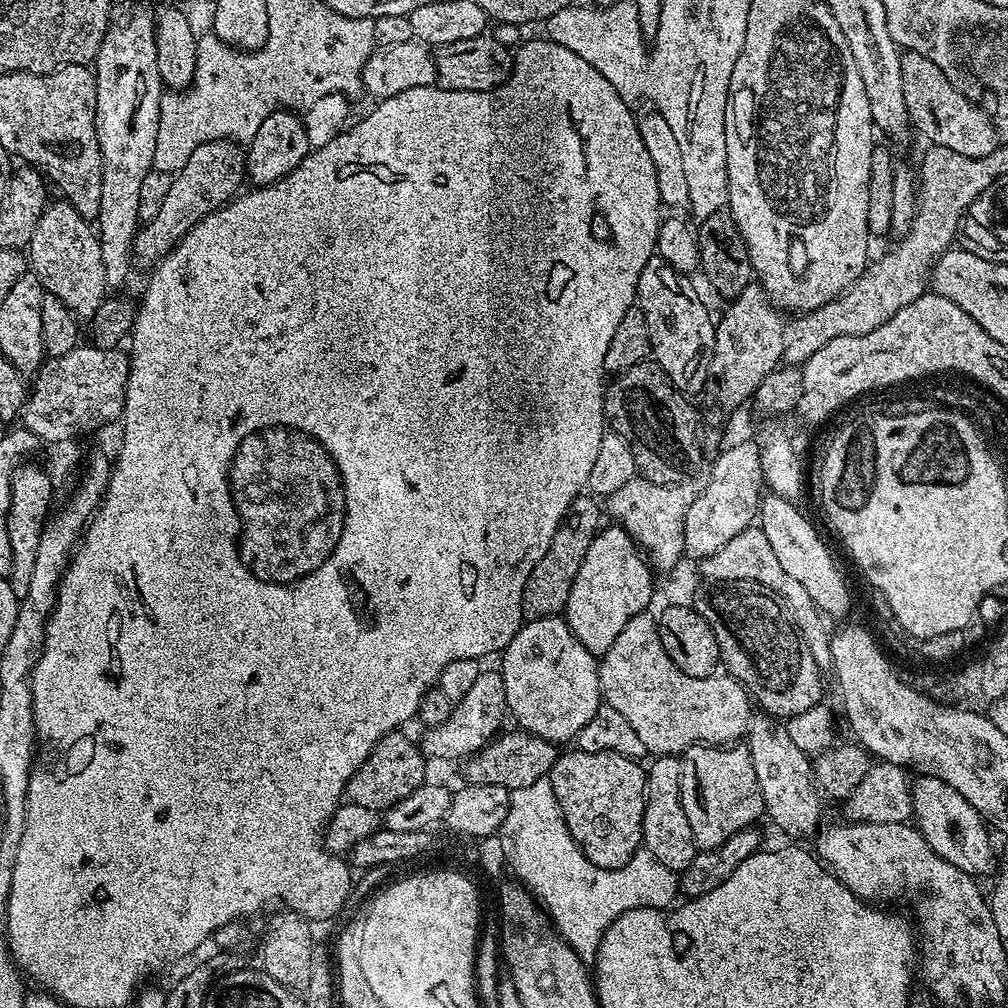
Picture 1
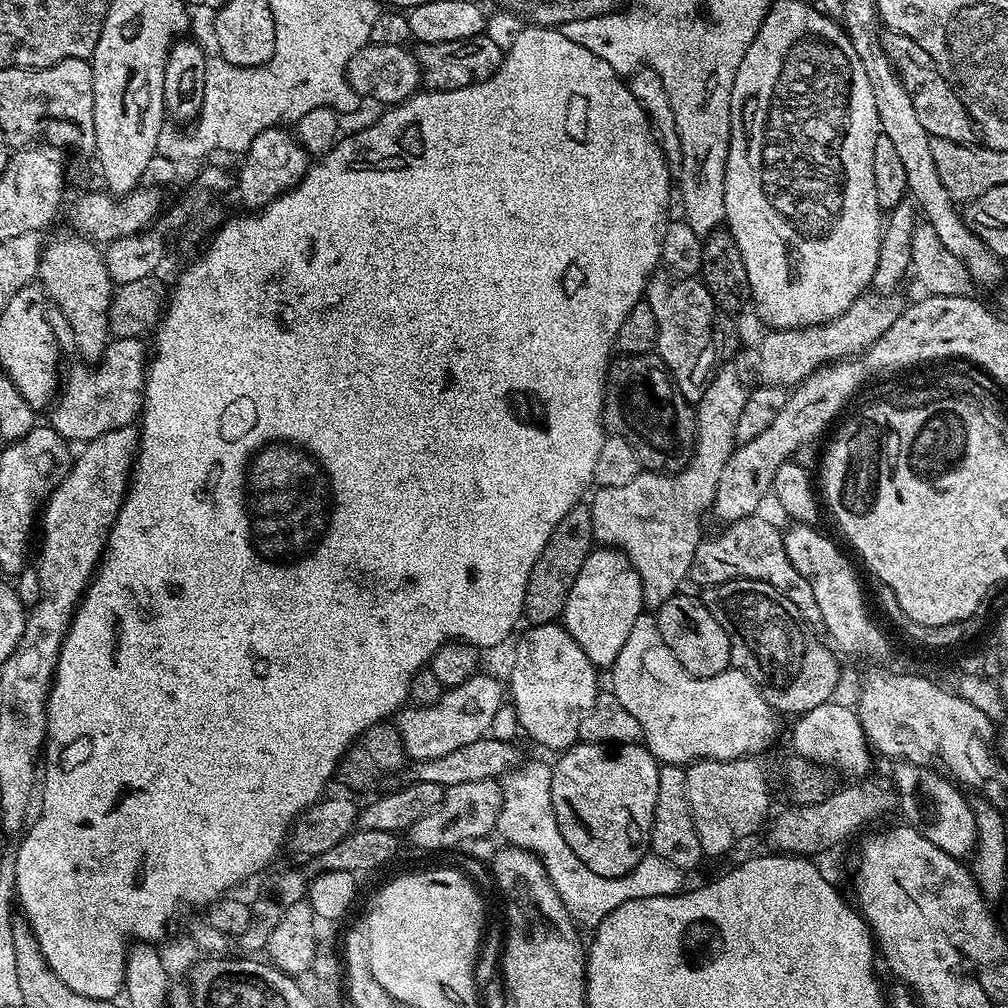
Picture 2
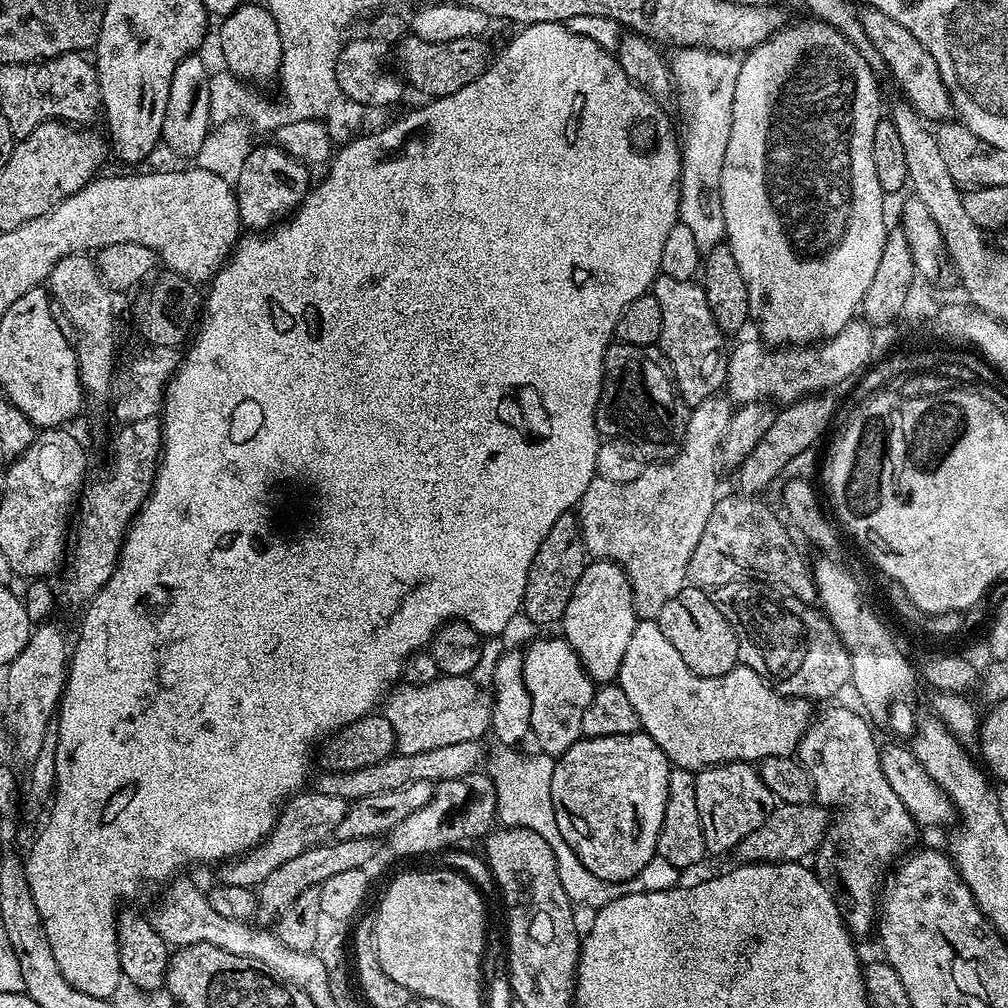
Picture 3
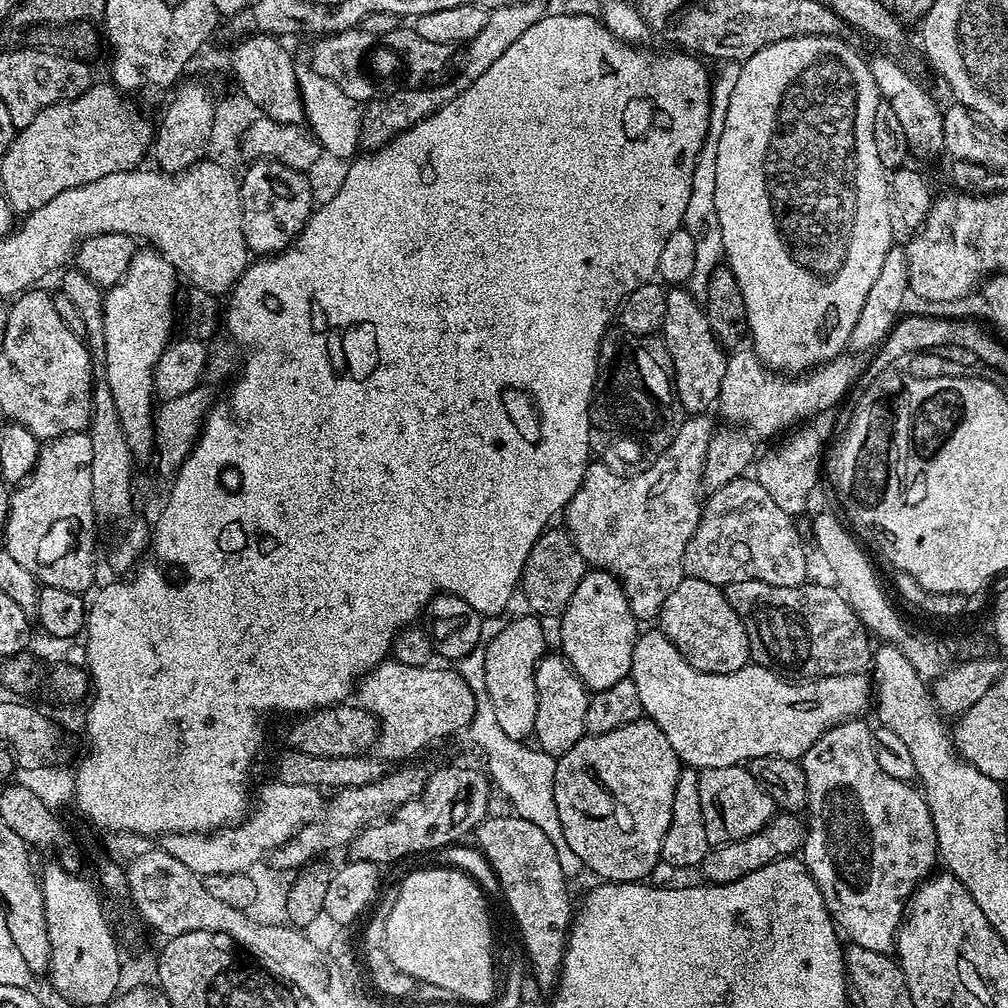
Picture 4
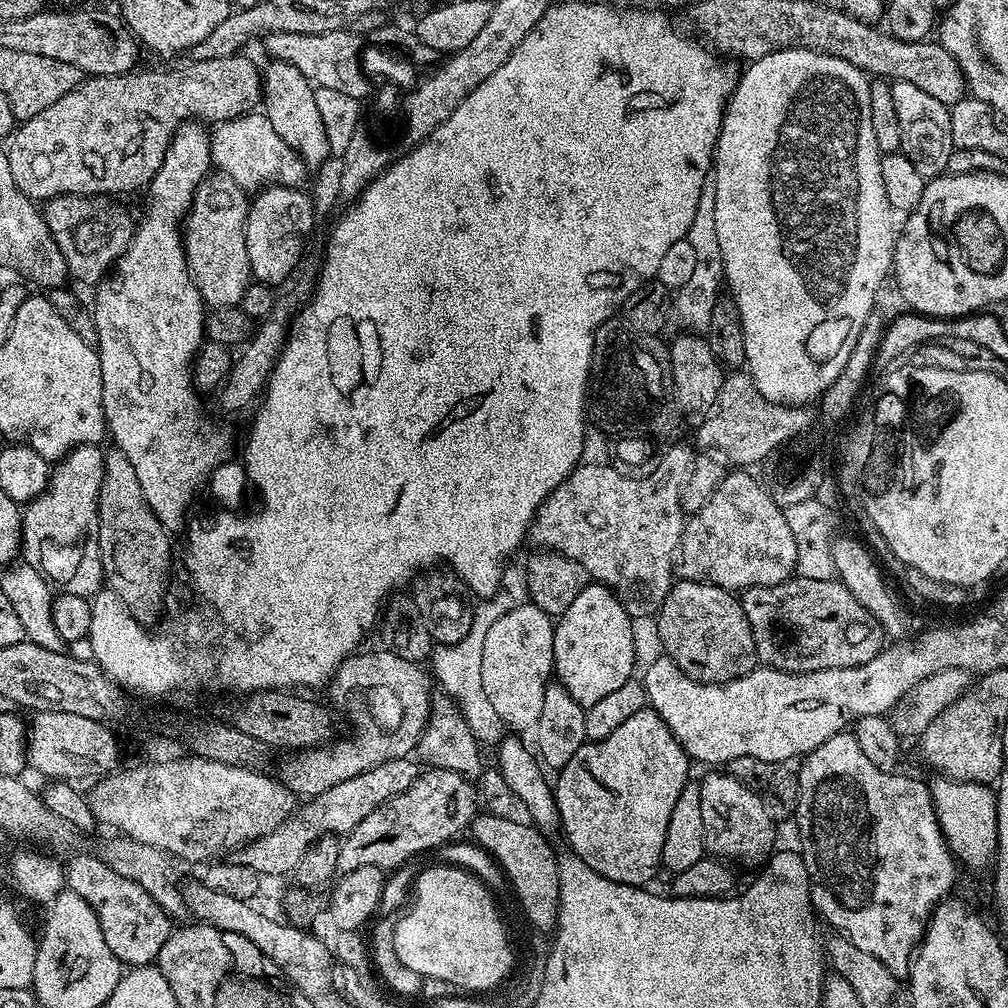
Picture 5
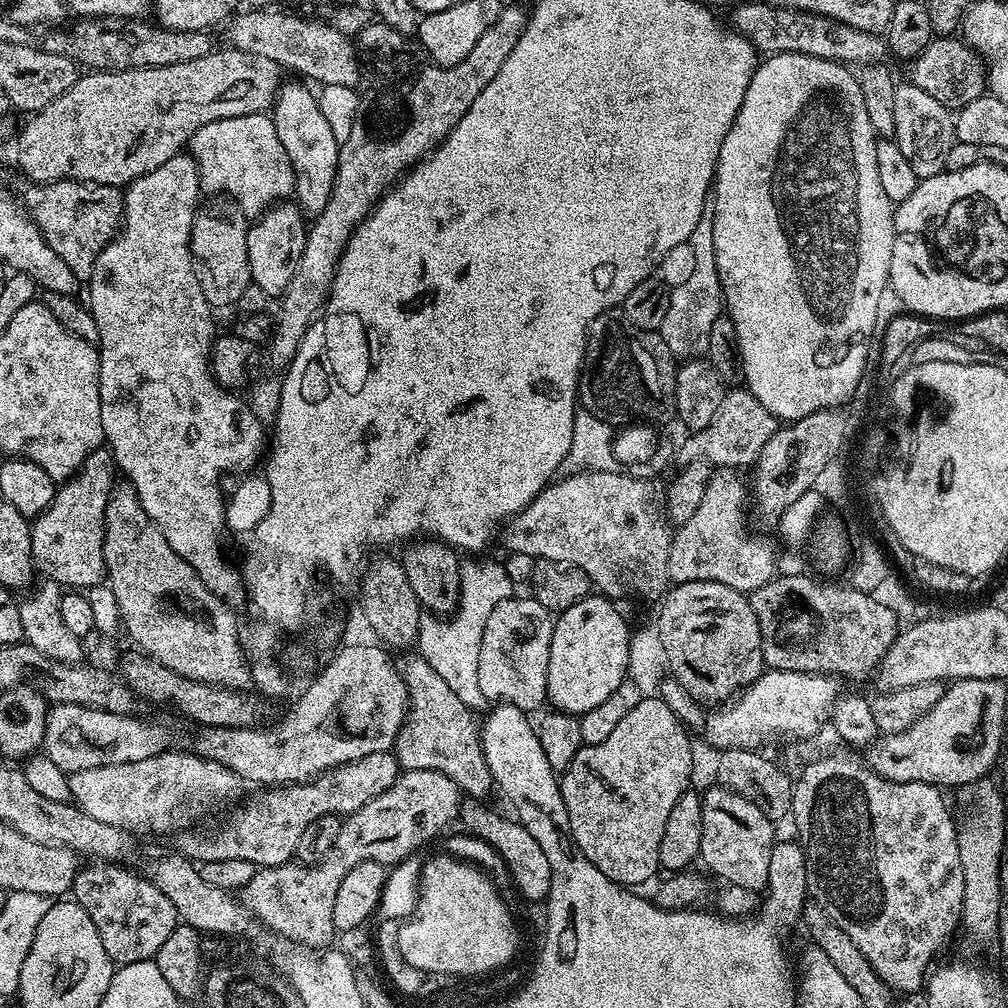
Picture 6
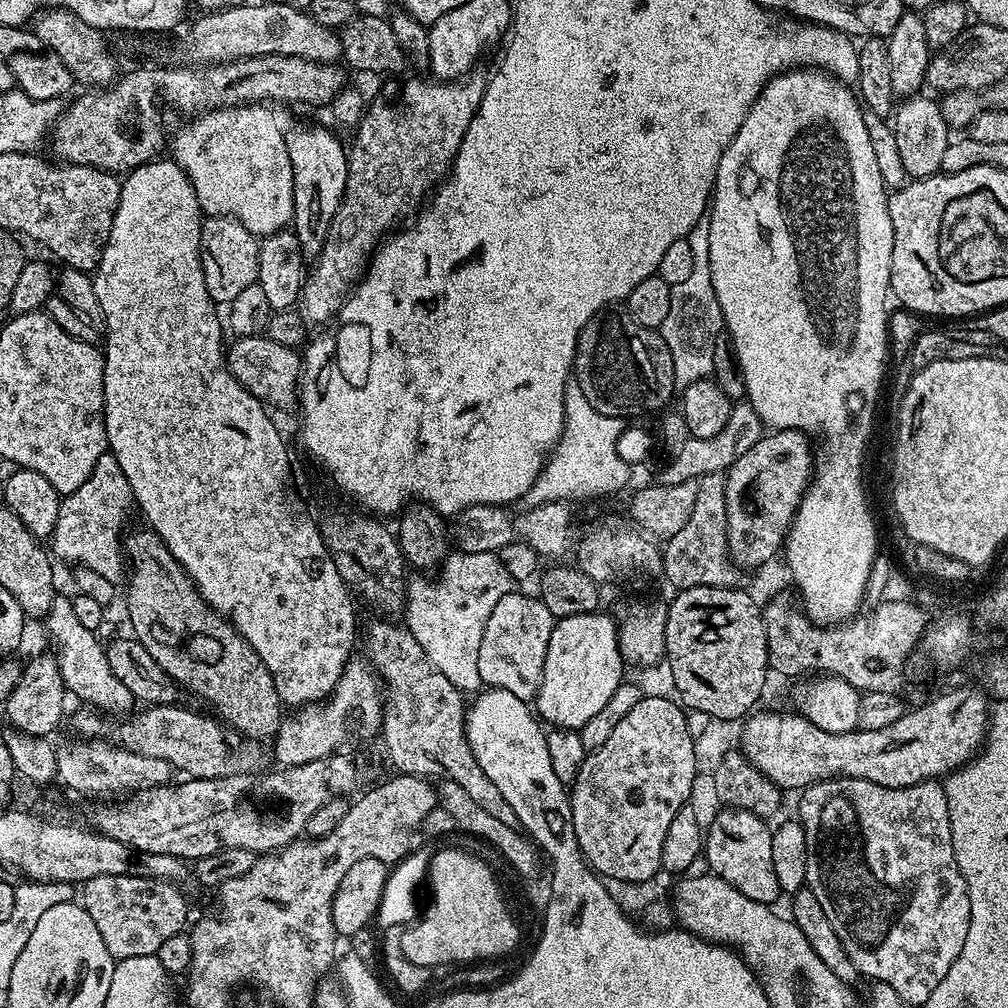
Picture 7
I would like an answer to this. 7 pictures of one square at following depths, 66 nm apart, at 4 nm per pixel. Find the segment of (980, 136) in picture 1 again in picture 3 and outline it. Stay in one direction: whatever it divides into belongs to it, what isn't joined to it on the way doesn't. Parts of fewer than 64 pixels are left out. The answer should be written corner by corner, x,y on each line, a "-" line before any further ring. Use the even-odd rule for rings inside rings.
864,6
858,13
862,30
866,30
866,38
870,38
874,50
882,54
885,69
889,73
892,71
897,86
904,91
903,97
907,103
911,104
917,115
925,121
947,121
954,112
952,99
942,82
942,74
938,74
938,62
930,58
930,50
926,50
926,46
922,46
922,42
918,42
918,38
914,38
914,34
910,34
906,26
902,26
902,22
894,22
894,18
882,14
882,10

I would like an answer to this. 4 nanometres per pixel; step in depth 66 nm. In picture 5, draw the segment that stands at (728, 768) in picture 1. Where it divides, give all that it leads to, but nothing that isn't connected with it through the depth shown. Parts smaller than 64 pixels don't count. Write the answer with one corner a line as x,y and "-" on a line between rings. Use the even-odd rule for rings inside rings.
727,771
709,772
712,773
705,780
699,781
702,790
702,822
706,830
705,849
713,857
723,858
728,862
760,859
763,861
773,851
774,821
762,798
758,798
754,790
742,786
742,782
735,780

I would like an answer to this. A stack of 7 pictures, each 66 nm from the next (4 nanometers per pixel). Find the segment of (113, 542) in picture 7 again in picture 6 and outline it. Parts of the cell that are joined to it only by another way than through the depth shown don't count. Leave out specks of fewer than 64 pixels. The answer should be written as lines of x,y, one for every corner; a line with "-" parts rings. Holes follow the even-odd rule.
107,446
94,449
75,476
57,487
56,496
40,516
31,521
32,559
47,579
72,590
97,587
105,579
104,515
112,489
117,487
118,469

